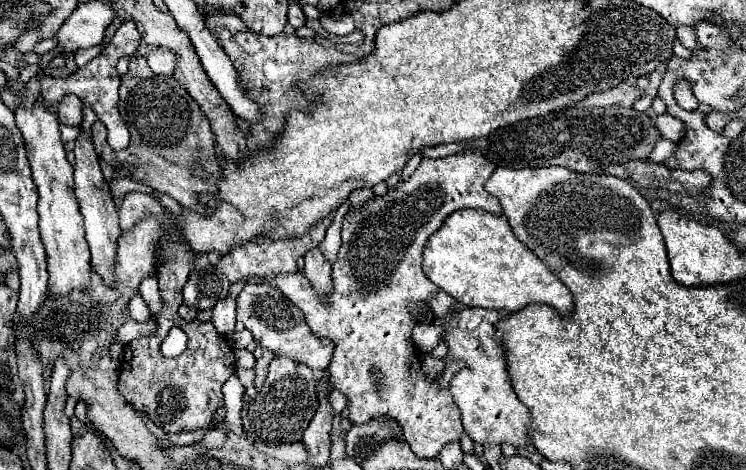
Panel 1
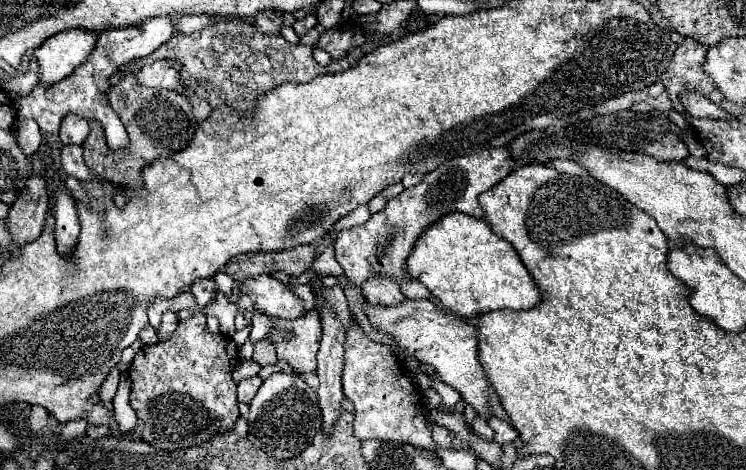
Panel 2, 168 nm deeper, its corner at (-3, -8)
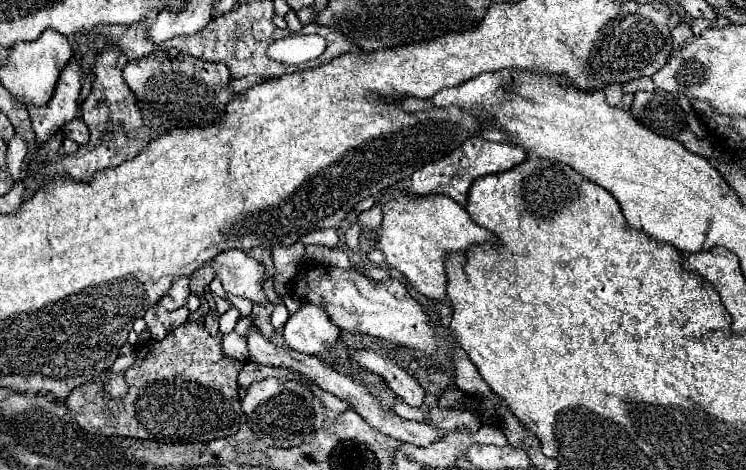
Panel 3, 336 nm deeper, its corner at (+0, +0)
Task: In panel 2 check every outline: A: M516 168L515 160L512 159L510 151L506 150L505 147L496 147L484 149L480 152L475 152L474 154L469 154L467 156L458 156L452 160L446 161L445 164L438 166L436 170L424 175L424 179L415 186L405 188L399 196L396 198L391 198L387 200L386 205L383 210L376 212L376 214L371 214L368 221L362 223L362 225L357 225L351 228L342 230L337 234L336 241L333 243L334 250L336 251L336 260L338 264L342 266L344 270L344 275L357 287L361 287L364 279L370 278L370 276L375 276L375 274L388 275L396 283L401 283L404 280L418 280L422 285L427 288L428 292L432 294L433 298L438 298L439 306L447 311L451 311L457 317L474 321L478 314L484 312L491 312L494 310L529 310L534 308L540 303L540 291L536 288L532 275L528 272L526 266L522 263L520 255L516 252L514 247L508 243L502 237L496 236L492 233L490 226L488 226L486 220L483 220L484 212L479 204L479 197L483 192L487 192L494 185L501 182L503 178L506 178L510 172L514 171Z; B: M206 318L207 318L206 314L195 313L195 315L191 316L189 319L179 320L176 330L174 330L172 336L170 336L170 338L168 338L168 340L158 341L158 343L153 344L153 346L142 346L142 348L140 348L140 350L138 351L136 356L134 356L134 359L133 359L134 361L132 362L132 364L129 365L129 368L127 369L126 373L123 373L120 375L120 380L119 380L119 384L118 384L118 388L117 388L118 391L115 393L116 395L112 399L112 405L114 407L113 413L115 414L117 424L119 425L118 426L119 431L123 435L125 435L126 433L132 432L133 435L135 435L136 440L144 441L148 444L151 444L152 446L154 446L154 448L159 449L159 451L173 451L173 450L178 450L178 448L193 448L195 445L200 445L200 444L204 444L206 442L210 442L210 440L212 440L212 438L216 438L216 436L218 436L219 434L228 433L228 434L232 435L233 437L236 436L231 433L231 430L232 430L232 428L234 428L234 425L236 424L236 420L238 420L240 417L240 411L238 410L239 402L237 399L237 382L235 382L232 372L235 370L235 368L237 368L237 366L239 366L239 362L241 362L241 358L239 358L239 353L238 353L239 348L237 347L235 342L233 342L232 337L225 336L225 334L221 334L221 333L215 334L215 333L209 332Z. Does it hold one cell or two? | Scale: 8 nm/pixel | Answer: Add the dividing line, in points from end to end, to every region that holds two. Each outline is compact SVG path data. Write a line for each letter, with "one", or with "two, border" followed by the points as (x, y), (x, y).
A: two, border (482, 219), (451, 211), (432, 222), (415, 239), (405, 258), (403, 270), (411, 279)
B: two, border (125, 373), (131, 382), (129, 403), (137, 417), (137, 422), (132, 432)

